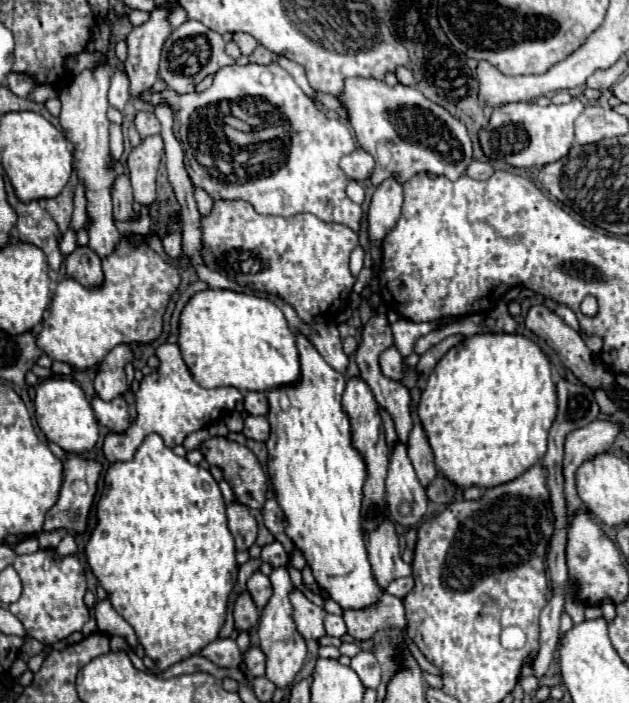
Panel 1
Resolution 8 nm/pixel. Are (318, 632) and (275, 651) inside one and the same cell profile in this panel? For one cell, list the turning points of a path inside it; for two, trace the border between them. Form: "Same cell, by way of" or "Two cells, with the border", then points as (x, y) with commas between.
Two cells, with the border (296, 589), (290, 594), (290, 600), (294, 605), (293, 619), (298, 632), (306, 641)

